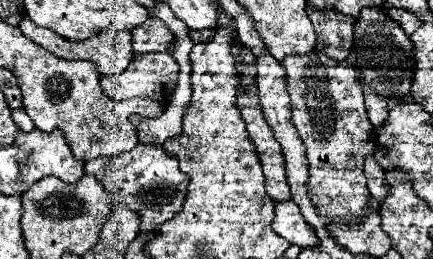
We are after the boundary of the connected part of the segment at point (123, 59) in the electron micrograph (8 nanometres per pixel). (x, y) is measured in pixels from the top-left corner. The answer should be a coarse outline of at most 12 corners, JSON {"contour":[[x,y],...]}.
{"contour":[[28,16],[20,30],[58,58],[90,60],[104,76],[134,58],[132,34],[107,30],[72,42]]}

